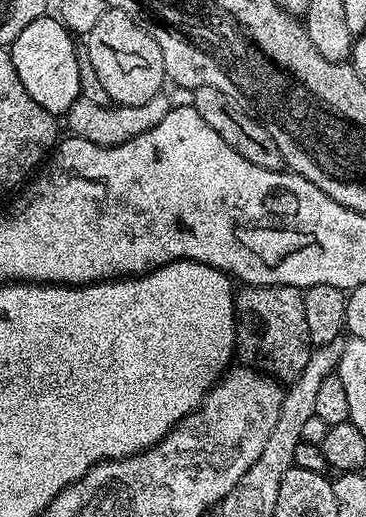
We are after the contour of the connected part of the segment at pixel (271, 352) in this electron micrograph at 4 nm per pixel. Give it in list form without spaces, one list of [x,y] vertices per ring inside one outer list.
[[[243,285],[234,295],[234,327],[233,341],[236,343],[236,354],[243,363],[254,364],[259,358],[262,362],[270,362],[264,367],[269,377],[282,384],[295,381],[304,372],[304,364],[310,359],[308,343],[308,320],[304,320],[303,291],[296,286],[247,286]]]

